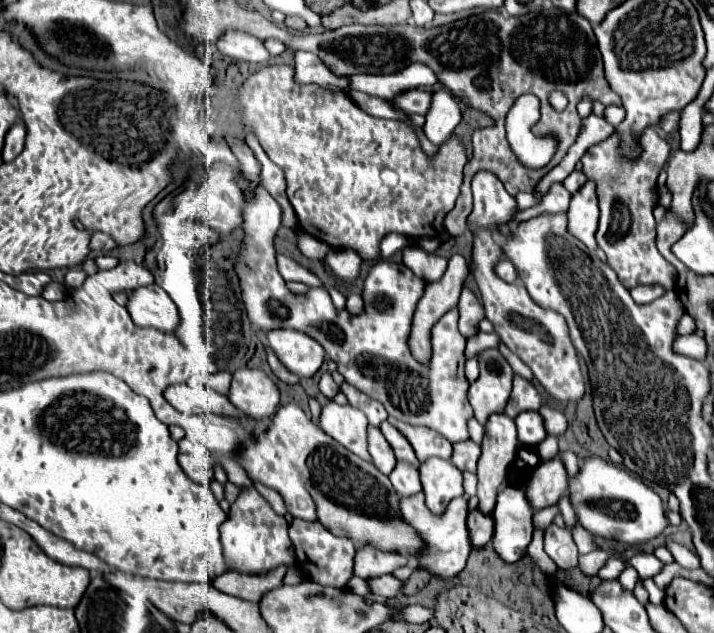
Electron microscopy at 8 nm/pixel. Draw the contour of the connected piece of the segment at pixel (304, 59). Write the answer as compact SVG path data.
M306 51L294 52L295 80L299 84L318 84L328 90L346 90L348 78L334 76L316 54Z

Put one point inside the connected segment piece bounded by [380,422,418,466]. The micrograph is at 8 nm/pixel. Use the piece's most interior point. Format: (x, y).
(401, 446)

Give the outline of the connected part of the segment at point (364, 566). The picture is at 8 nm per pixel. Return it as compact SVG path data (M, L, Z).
M362 544L356 550L354 576L360 576L364 580L374 576L384 576L384 574L392 574L396 568L406 564L408 564L408 556L400 552L382 552L380 548Z

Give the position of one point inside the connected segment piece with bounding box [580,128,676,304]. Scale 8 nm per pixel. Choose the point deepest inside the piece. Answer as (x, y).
(627, 193)

